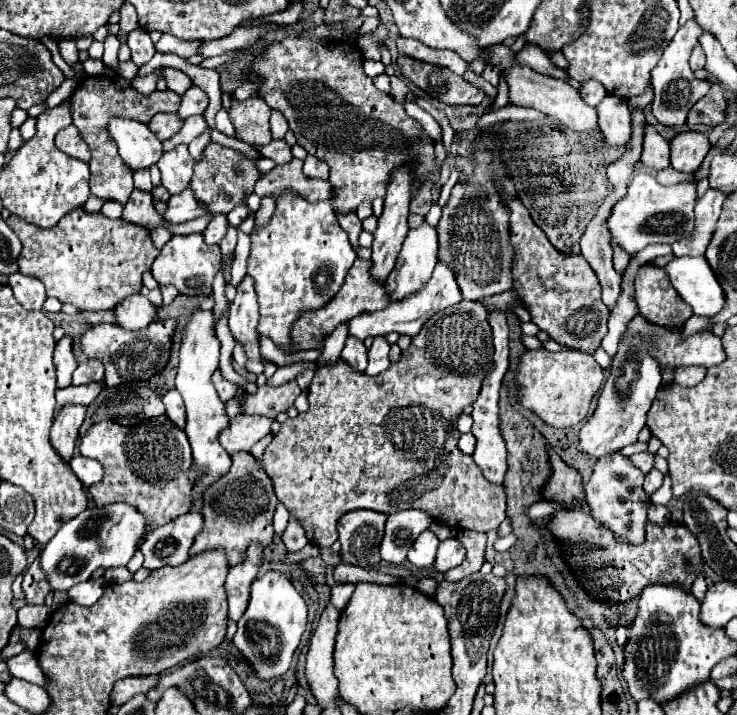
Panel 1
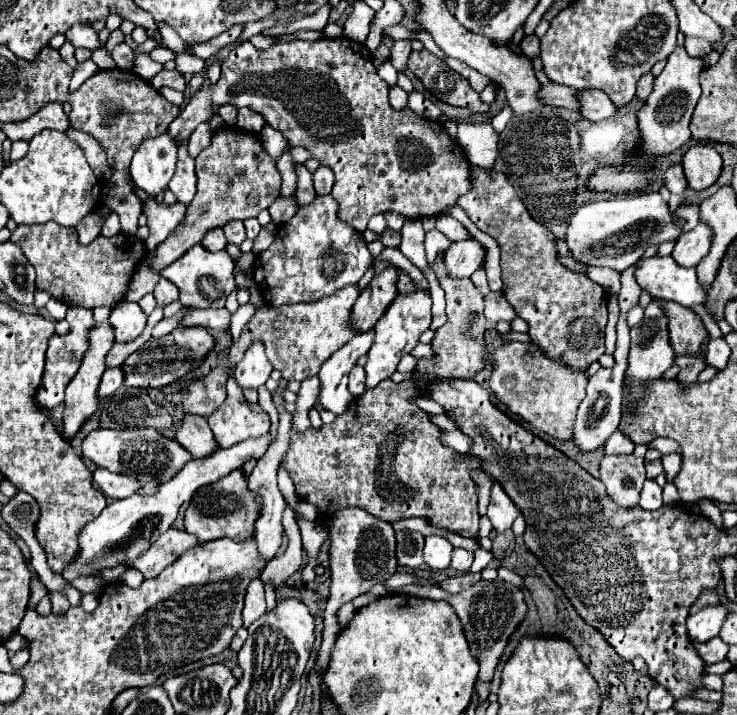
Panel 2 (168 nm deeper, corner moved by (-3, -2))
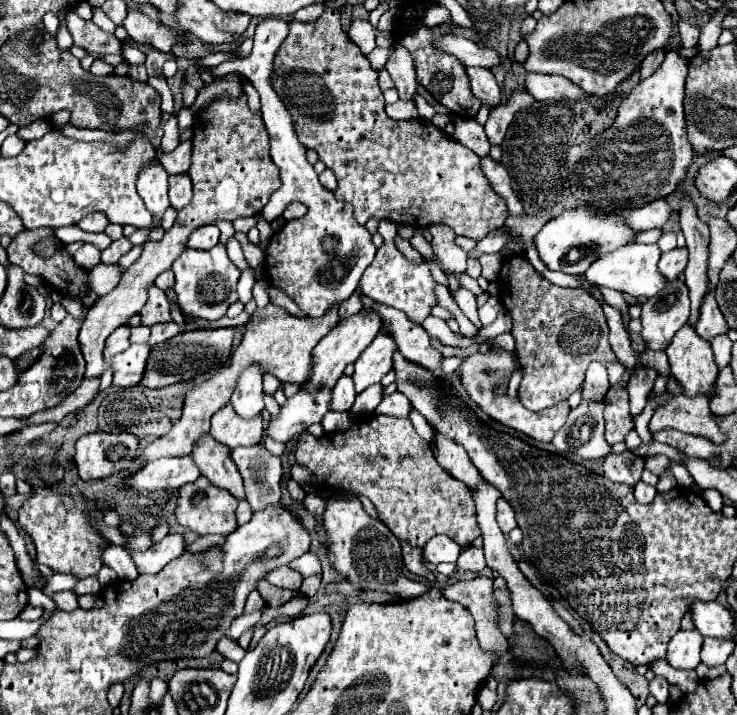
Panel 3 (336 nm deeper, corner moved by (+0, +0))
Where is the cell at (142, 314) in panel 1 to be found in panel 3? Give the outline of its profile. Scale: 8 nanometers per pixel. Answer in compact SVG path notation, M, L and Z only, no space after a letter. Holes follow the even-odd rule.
M129 325L117 327L117 329L107 337L107 341L105 341L105 351L103 351L105 359L111 359L113 355L125 351L125 349L131 345L129 335L131 335L131 327L129 327Z

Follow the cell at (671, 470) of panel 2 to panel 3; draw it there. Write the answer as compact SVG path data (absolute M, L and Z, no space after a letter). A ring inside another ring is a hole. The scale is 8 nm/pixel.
M671 461L669 463L669 471L675 475L675 479L677 479L677 483L681 485L681 487L691 487L693 485L693 477L689 475L689 471L683 467L683 465L679 465L679 463L675 463L675 461Z

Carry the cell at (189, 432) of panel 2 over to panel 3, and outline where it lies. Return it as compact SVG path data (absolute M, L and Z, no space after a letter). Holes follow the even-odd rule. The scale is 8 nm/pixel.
M205 433L193 447L191 457L195 465L199 467L201 475L205 475L213 485L231 491L237 499L245 497L241 475L231 459L231 449L223 447L219 441L211 439L209 433Z

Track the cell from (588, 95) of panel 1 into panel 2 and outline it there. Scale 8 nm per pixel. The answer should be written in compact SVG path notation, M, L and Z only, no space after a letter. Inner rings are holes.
M546 83L540 85L540 101L544 101L550 107L566 107L566 109L578 109L576 101L576 89L558 85L558 83Z

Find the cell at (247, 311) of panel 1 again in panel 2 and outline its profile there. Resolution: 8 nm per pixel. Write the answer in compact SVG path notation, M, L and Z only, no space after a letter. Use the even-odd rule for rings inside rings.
M252 343L250 349L246 351L244 359L238 363L234 377L240 389L258 389L268 381L272 373L272 365L266 359L264 345L262 343Z

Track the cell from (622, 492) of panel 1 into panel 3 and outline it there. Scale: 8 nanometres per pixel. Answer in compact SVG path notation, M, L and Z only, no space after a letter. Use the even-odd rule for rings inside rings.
M631 451L609 453L603 461L603 475L615 483L635 485L643 473L643 461L643 457L637 457Z

